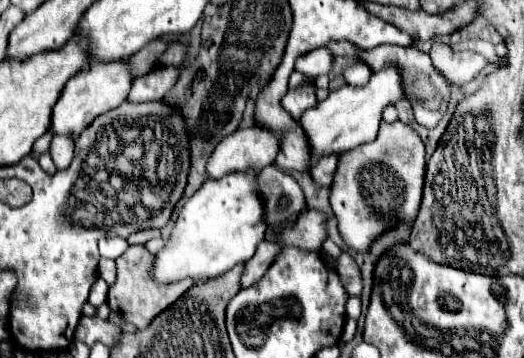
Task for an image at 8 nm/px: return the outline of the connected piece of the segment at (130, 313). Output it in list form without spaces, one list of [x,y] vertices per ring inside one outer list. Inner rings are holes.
[[[129,246],[125,254],[117,258],[117,282],[109,288],[109,298],[107,304],[111,312],[119,312],[127,322],[135,324],[139,330],[149,326],[149,322],[163,312],[169,304],[173,304],[183,292],[193,286],[193,280],[181,280],[173,284],[157,284],[149,280],[149,268],[153,264],[153,254],[149,254],[143,246]]]

